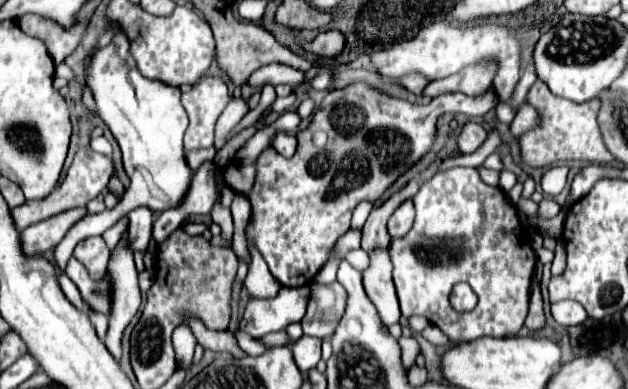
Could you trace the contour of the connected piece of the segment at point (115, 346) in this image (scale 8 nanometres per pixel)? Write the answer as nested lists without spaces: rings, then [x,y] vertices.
[[[127,230],[123,232],[119,244],[111,250],[107,274],[109,274],[109,282],[113,286],[111,286],[111,310],[109,310],[109,328],[107,328],[107,336],[105,336],[105,346],[119,360],[121,358],[121,336],[123,336],[123,330],[129,324],[129,320],[137,314],[137,310],[141,306],[141,292],[139,292],[139,286],[137,286],[137,270],[135,270],[135,262],[133,262],[133,252],[129,248]]]

